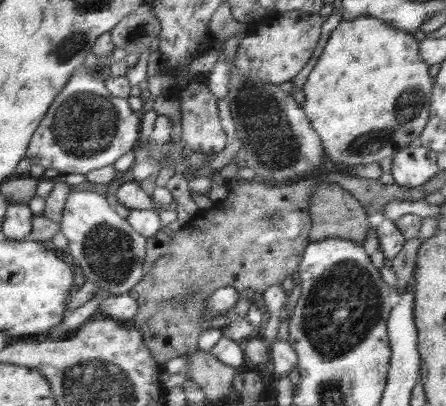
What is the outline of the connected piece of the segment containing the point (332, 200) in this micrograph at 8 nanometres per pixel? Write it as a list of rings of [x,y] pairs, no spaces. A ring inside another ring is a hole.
[[[320,181],[315,184],[314,194],[310,198],[310,211],[313,216],[314,226],[312,227],[310,239],[316,242],[324,239],[350,239],[358,244],[368,236],[375,221],[371,219],[369,213],[363,205],[353,197],[351,193],[344,190],[340,185]]]

